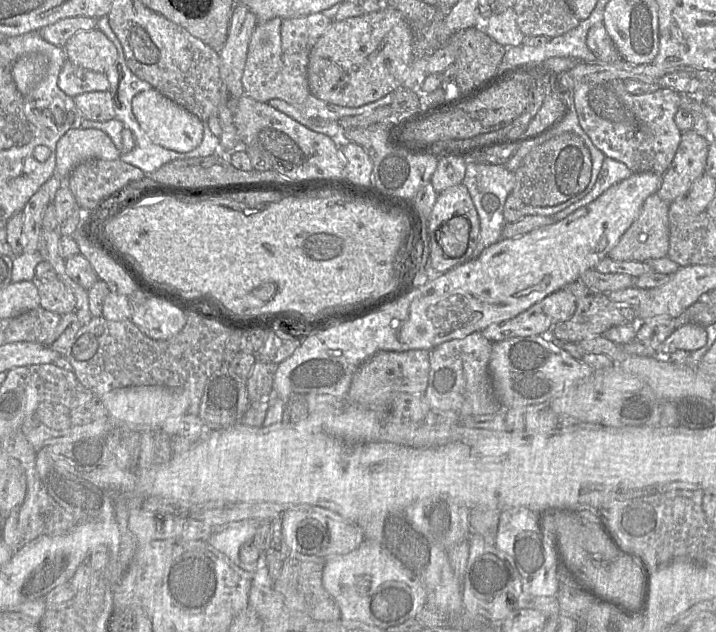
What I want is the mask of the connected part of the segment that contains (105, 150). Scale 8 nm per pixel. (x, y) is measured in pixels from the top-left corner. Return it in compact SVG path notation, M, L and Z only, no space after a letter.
M71 129L56 145L55 173L67 179L80 163L90 159L118 160L121 152L115 147L110 137L101 130Z

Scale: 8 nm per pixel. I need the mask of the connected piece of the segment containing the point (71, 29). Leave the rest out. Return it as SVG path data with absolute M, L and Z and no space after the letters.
M68 17L37 30L47 42L64 47L66 42L79 31L92 30L97 27L98 19L94 17Z

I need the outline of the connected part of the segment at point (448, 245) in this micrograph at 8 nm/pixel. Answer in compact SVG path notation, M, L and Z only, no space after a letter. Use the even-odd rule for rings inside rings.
M455 216L436 230L440 248L450 258L463 256L468 248L470 224L467 218Z

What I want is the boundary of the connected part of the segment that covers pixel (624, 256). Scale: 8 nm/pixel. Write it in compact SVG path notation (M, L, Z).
M654 193L645 200L637 219L607 257L638 262L663 258L668 255L669 235L669 204Z

